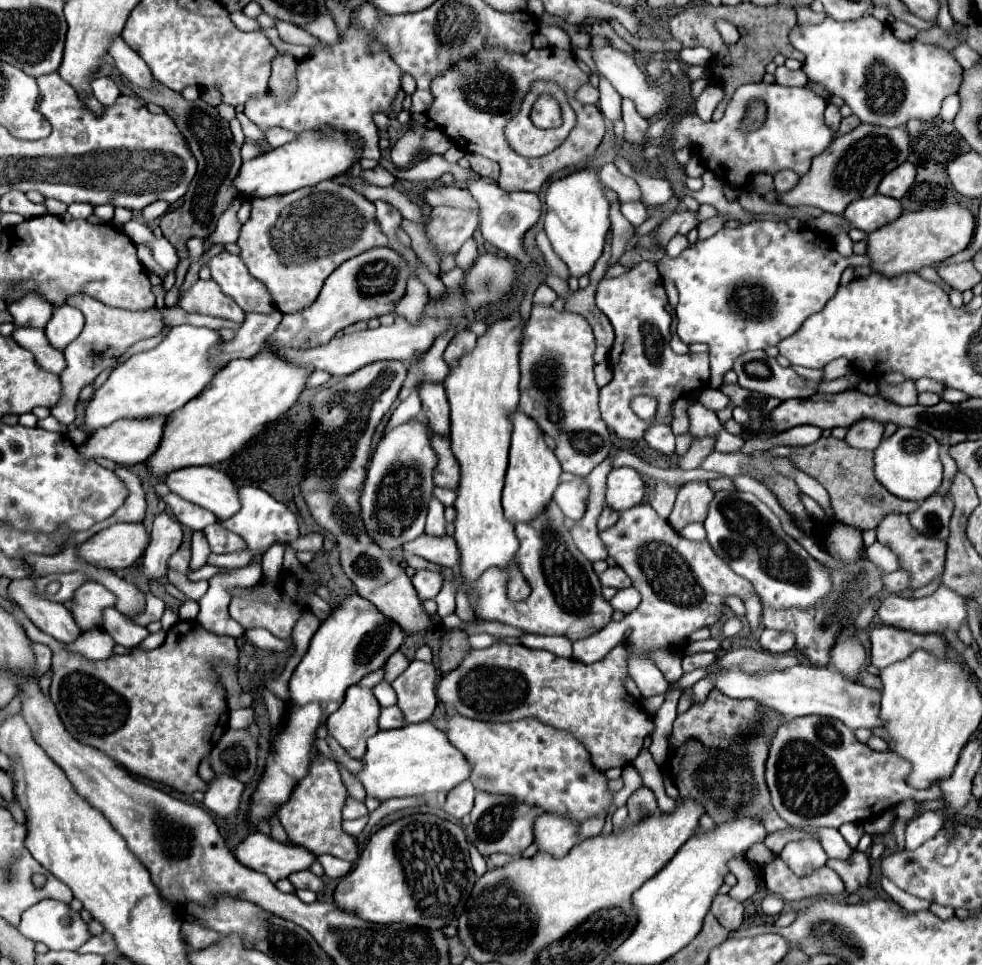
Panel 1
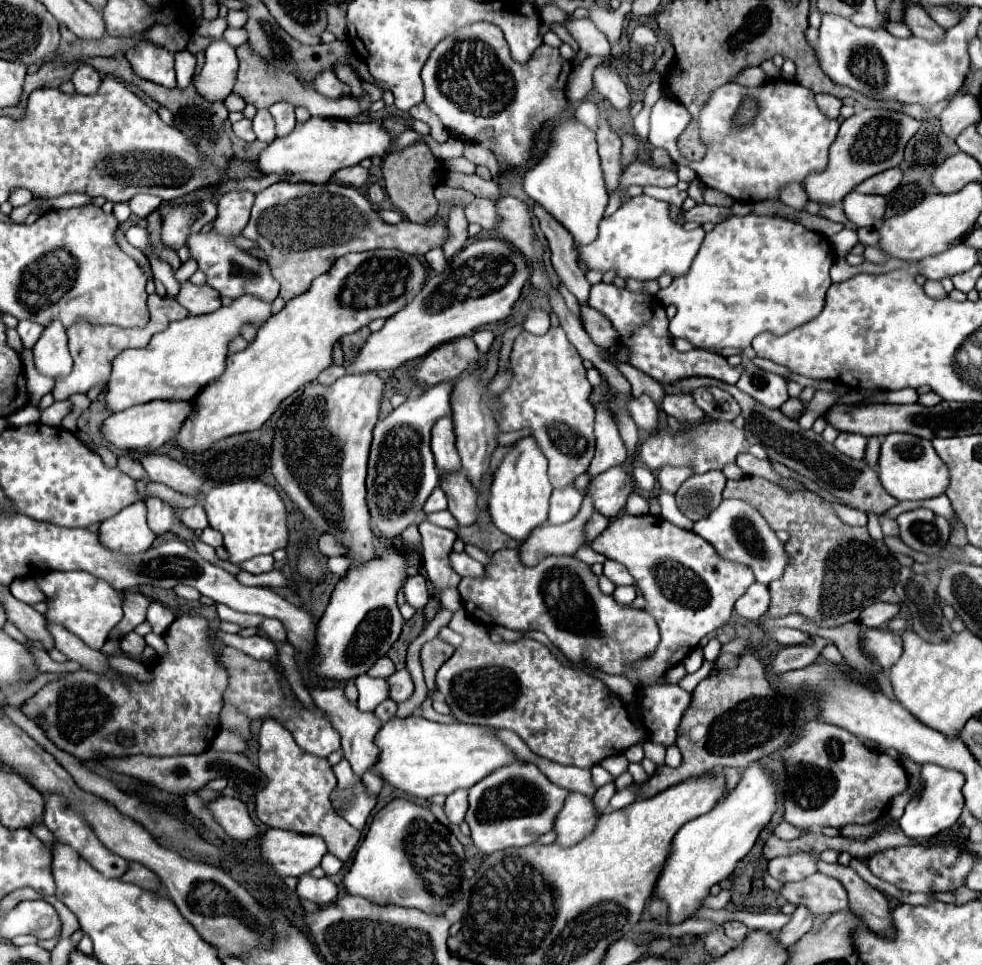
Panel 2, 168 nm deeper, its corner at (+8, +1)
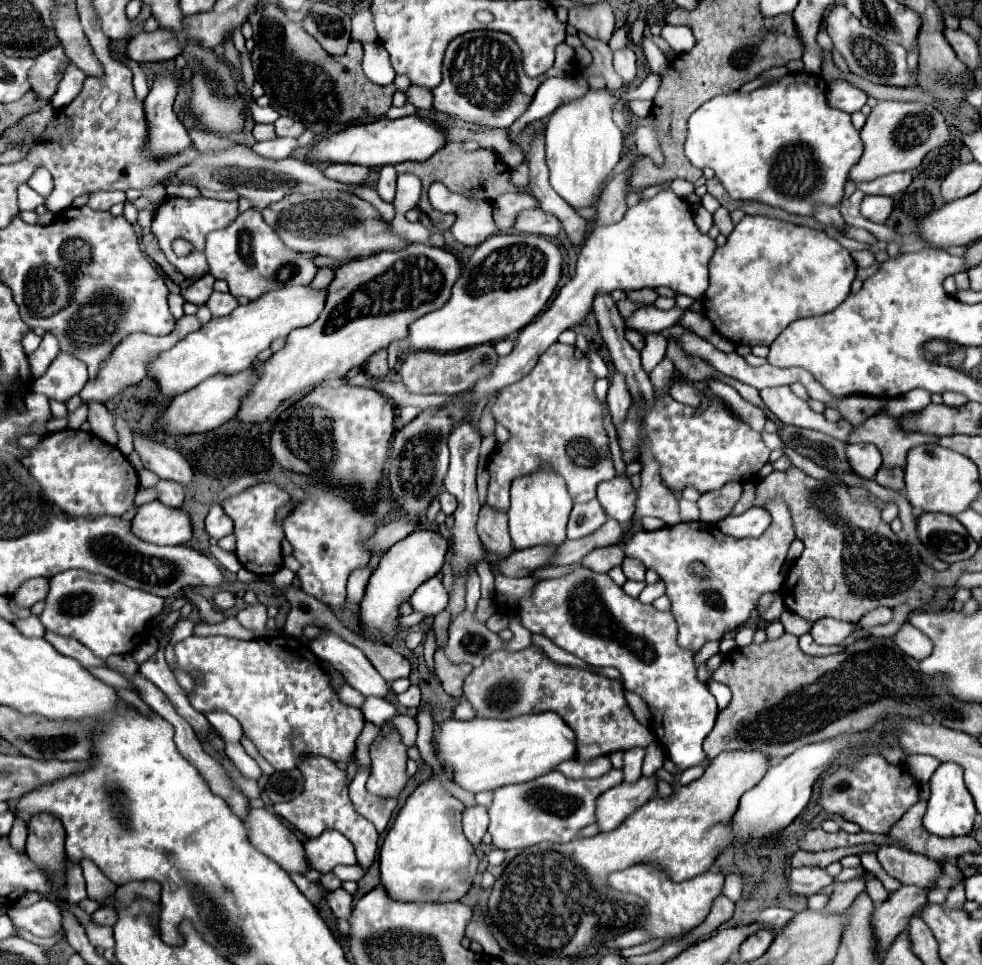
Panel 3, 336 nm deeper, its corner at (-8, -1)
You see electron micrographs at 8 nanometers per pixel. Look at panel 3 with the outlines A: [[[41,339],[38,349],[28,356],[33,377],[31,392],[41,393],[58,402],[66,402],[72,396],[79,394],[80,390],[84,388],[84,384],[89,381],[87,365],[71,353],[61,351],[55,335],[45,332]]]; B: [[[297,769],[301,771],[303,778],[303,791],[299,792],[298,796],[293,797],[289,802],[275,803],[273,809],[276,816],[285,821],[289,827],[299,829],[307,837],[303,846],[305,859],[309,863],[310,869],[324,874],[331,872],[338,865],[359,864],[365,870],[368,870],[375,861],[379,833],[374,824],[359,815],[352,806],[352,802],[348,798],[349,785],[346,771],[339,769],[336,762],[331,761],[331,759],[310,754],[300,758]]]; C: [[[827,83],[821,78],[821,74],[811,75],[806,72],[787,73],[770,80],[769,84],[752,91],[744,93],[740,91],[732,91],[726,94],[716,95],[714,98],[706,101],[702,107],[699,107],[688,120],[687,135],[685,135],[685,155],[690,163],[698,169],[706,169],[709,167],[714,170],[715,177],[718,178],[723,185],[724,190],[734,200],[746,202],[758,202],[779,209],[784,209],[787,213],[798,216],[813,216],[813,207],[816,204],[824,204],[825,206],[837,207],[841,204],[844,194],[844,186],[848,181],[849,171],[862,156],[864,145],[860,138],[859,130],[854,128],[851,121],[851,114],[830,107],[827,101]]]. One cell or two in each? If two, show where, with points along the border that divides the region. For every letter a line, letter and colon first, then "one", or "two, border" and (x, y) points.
A: two, border (60, 350), (48, 364), (45, 371), (33, 380)
B: two, border (307, 838), (316, 836), (325, 829), (335, 829), (351, 843), (357, 863)
C: one

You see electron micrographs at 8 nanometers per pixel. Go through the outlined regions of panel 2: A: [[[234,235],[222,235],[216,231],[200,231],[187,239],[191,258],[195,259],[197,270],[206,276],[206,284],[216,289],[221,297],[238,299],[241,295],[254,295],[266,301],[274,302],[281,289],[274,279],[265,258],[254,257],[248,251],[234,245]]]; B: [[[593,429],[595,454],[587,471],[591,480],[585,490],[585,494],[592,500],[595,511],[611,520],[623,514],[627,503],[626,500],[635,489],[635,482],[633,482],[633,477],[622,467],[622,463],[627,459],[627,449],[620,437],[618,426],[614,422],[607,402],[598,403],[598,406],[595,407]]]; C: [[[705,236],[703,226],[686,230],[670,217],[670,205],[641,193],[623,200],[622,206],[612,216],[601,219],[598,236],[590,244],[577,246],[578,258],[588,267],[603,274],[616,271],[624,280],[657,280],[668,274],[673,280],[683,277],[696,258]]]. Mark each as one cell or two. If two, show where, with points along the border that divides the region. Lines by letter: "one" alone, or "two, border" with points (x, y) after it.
A: one
B: two, border (621, 466), (611, 466), (591, 478)
C: one

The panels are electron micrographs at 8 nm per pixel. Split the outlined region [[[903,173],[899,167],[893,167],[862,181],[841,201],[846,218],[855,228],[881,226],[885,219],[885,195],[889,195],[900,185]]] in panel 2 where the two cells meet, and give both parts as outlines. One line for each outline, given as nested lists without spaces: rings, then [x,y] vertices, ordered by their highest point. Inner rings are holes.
[[[893,167],[862,181],[853,191],[863,194],[889,195],[900,185],[903,173],[899,167]]]
[[[851,191],[841,201],[846,218],[854,224],[855,228],[881,226],[885,219],[885,196],[876,194],[863,194]]]

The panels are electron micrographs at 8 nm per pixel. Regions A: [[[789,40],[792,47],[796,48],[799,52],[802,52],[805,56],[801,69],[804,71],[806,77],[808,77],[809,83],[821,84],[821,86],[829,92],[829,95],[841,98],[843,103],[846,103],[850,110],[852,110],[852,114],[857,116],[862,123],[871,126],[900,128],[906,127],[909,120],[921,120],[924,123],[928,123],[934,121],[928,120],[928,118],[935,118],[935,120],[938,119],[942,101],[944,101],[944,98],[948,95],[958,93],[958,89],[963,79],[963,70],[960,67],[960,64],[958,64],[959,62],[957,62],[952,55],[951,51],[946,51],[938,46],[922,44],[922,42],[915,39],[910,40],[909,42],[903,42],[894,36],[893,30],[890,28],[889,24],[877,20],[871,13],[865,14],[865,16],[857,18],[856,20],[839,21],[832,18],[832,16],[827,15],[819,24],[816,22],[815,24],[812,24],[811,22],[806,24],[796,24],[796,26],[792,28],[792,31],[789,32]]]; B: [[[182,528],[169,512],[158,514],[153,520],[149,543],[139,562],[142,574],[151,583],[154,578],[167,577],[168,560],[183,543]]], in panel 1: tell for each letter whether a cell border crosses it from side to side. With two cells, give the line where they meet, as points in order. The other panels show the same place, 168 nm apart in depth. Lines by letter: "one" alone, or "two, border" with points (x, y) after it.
A: one
B: one

